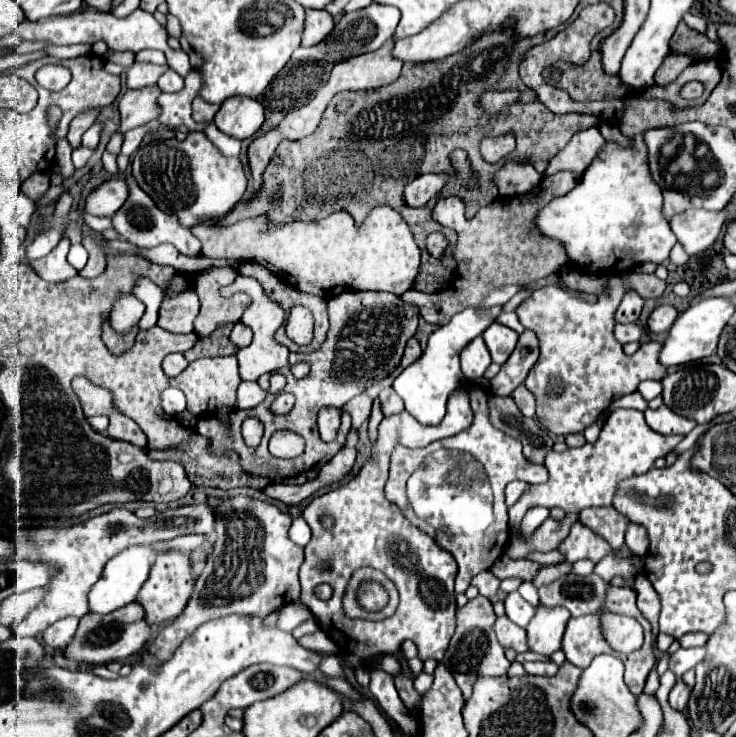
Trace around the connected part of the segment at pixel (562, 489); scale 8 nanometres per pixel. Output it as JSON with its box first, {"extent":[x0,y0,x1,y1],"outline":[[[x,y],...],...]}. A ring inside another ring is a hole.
{"extent":[510,410,684,534],"outline":[[[614,410],[604,422],[600,436],[594,444],[584,444],[580,448],[568,448],[566,452],[548,452],[544,466],[548,470],[548,480],[542,484],[530,484],[520,500],[510,508],[510,530],[518,534],[520,522],[528,508],[546,506],[562,508],[564,512],[580,512],[588,506],[610,506],[616,482],[634,476],[638,472],[648,472],[656,458],[666,456],[684,436],[662,436],[656,434],[638,410]]]}

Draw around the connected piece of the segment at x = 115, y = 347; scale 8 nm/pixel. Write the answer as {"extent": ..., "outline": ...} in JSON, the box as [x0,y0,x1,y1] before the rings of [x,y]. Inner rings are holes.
{"extent":[102,322,136,354],"outline":[[[108,322],[104,324],[102,340],[104,340],[104,344],[108,346],[108,350],[110,350],[112,354],[122,354],[122,352],[126,352],[126,350],[134,344],[134,338],[136,338],[136,334],[128,334],[126,338],[120,338],[120,336],[116,336],[116,334],[110,330]]]}

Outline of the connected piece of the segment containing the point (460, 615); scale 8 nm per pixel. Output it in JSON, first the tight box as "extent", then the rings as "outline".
{"extent":[444,596,510,700],"outline":[[[476,596],[474,600],[468,600],[468,604],[458,608],[456,612],[456,634],[444,656],[444,664],[452,672],[458,686],[462,688],[466,700],[470,698],[472,686],[480,676],[504,676],[510,668],[510,662],[504,656],[504,648],[498,644],[496,634],[492,630],[492,622],[494,622],[492,602],[484,596]]]}

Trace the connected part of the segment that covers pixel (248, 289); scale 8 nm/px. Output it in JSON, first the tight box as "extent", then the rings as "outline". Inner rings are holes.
{"extent":[230,275,288,372],"outline":[[[239,275],[230,285],[242,285],[241,291],[252,296],[252,302],[242,312],[240,322],[246,324],[254,332],[254,340],[252,340],[252,344],[248,348],[244,348],[244,350],[238,352],[240,368],[266,368],[268,372],[270,370],[276,372],[276,370],[288,366],[288,348],[284,344],[276,342],[276,338],[274,338],[274,332],[284,322],[284,310],[274,300],[268,299],[262,285],[255,278]]]}

